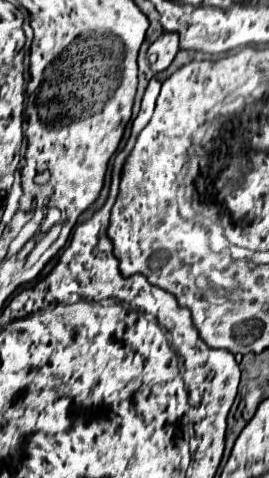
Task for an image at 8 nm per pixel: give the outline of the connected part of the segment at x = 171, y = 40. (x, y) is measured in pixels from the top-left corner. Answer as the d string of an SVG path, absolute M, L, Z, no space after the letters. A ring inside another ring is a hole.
M167 32L159 40L155 40L147 50L147 62L149 62L151 70L153 72L167 70L175 58L177 50L179 50L179 34L175 34L175 32Z

